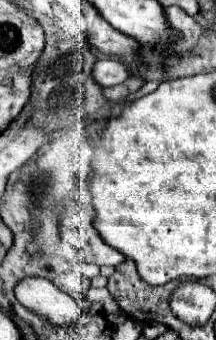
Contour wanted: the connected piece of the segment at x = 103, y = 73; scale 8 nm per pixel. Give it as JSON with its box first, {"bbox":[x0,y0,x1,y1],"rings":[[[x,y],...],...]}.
{"bbox":[94,60,130,88],"rings":[[[98,60],[96,66],[94,66],[94,74],[96,82],[102,86],[102,88],[108,88],[108,86],[116,86],[116,84],[122,84],[128,76],[130,76],[130,70],[126,64],[122,64],[120,60]]]}

